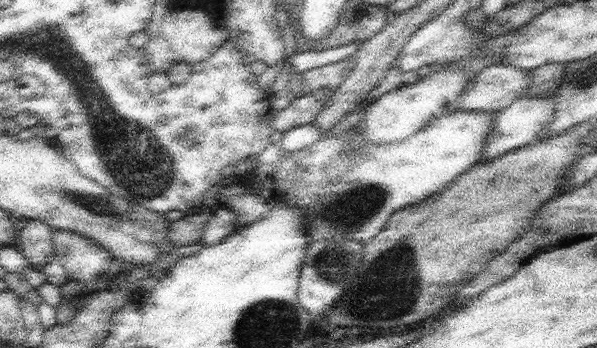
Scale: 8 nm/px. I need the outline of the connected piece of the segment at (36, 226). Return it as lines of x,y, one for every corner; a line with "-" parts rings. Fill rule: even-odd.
30,219
20,232
20,249
34,269
44,271
46,264
56,258
53,229
39,219

